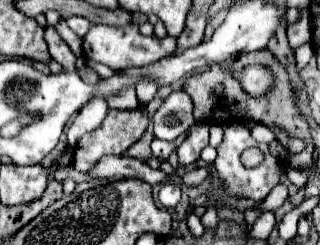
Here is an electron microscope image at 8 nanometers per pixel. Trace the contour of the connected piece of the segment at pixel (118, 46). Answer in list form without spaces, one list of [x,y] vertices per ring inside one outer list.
[[[95,24],[83,38],[83,50],[87,58],[93,58],[109,68],[127,68],[129,60],[157,60],[155,48],[161,42],[159,54],[171,54],[175,50],[175,38],[167,36],[157,40],[153,36],[133,34],[131,38],[121,38],[121,28],[111,28],[105,24]]]

